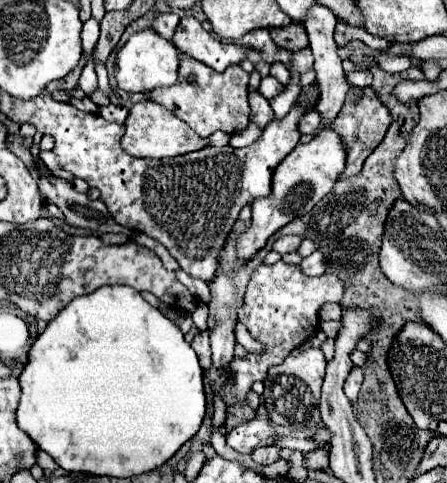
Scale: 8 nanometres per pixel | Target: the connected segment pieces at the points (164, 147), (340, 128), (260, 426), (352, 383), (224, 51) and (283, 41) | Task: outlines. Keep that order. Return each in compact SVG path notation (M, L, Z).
M149 99L139 101L131 107L129 117L125 121L125 129L127 131L121 139L121 147L133 157L165 159L165 157L177 157L177 155L185 155L185 153L207 147L207 139L195 135L195 131L191 131L191 127L187 127L185 121L181 121L169 109L165 109L159 103L153 103Z
M367 87L363 91L361 99L355 99L351 93L347 95L347 101L345 101L339 117L333 121L333 129L343 137L345 145L347 145L347 167L341 177L353 177L361 171L369 153L383 141L389 125L391 125L391 115L389 115L387 107L379 101L377 93L373 93L373 89Z
M261 405L253 421L247 421L235 427L231 433L227 433L227 445L239 453L253 453L253 449L261 445L269 445L273 435L275 435L273 423L269 421L265 407Z
M353 367L351 373L349 373L349 377L347 377L347 381L345 381L345 387L343 387L345 389L345 395L347 395L347 399L351 403L357 401L357 397L359 397L361 381L363 381L363 371L359 367Z
M183 17L171 41L181 53L209 65L219 73L231 65L239 65L253 51L247 45L221 43L219 37L213 37L213 33L205 31L195 17Z
M291 23L287 27L281 29L273 29L271 31L273 41L279 47L285 47L289 51L299 51L299 49L307 49L309 47L309 39L307 39L307 31L303 25L299 23Z

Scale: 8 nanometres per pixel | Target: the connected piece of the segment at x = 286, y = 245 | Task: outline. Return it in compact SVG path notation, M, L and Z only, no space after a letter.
M283 235L279 237L275 243L273 243L273 251L277 253L291 253L291 251L297 251L299 243L301 243L303 237L297 237L297 235Z

